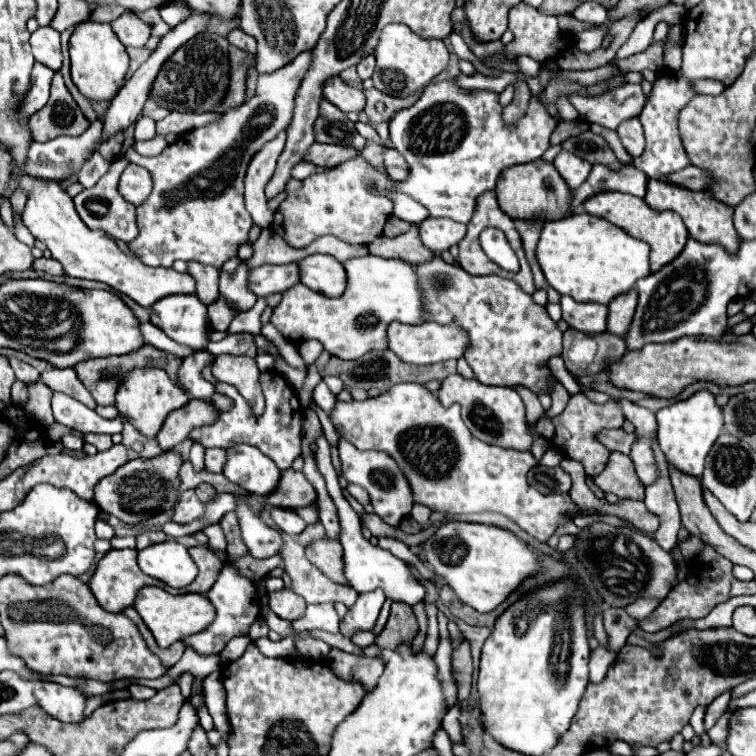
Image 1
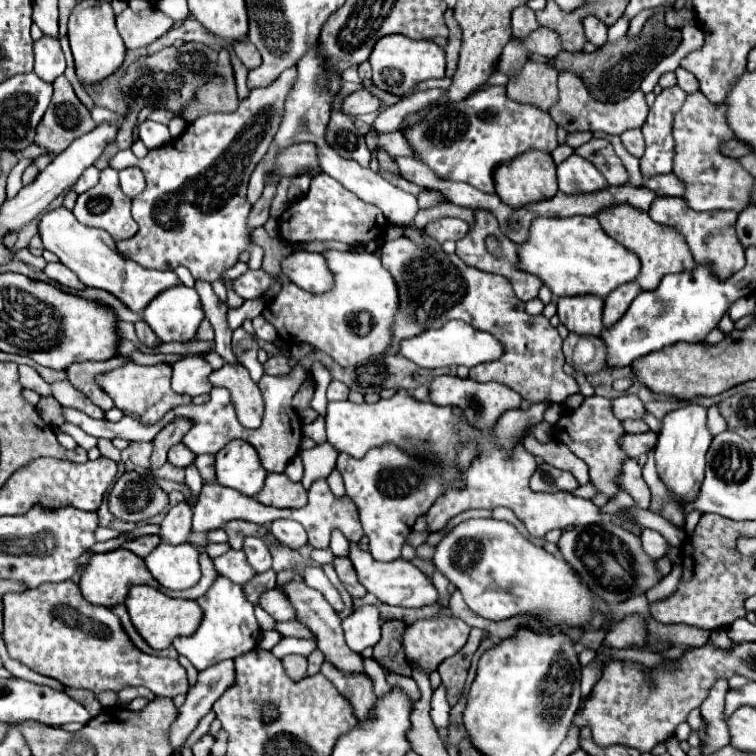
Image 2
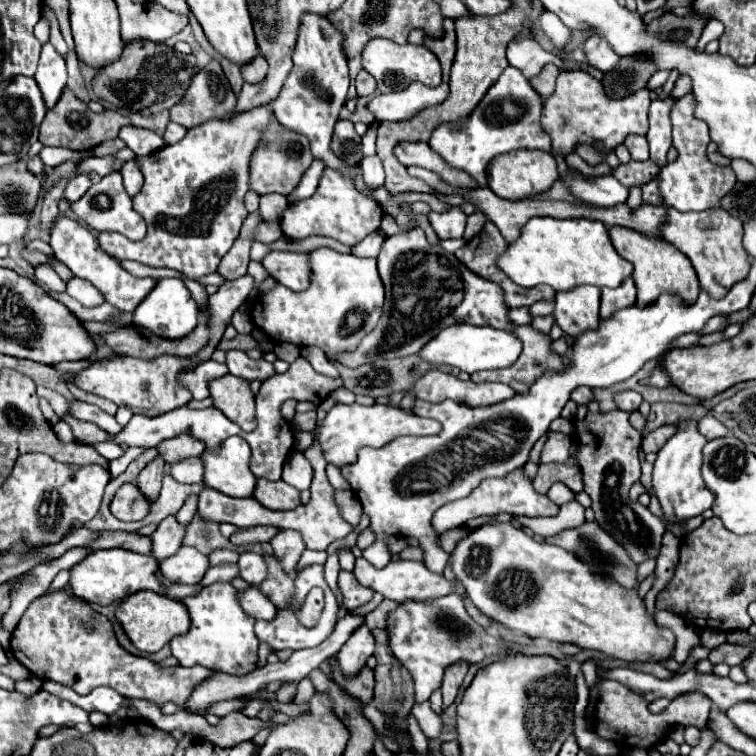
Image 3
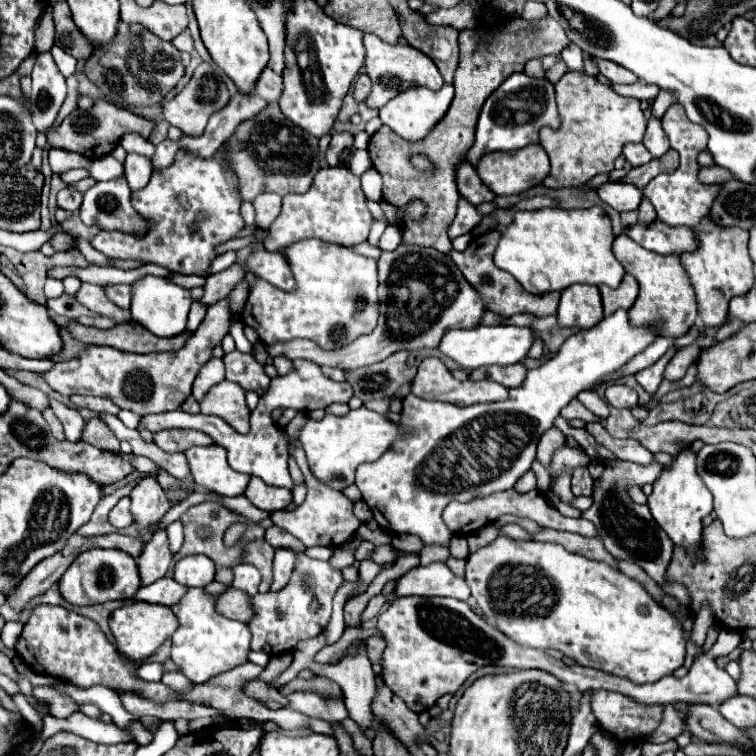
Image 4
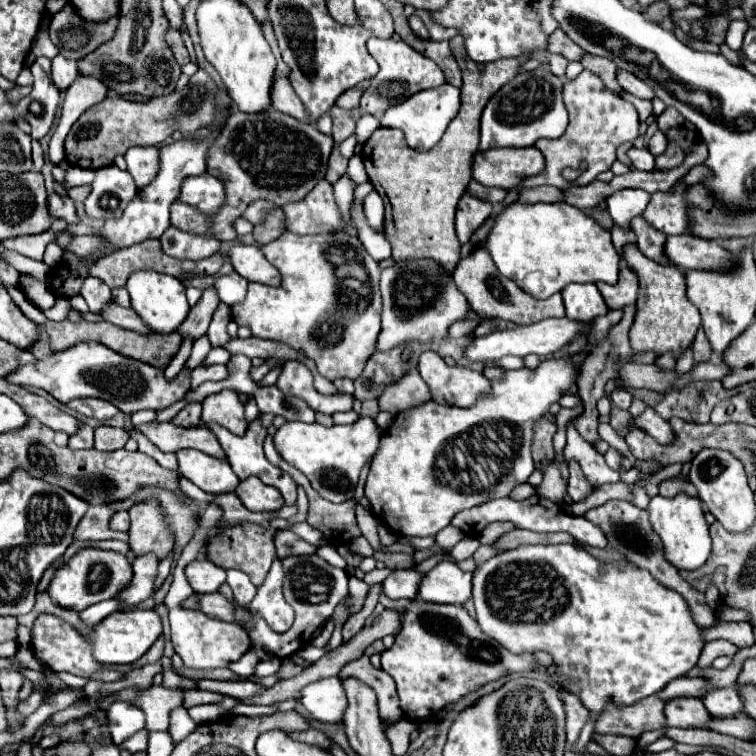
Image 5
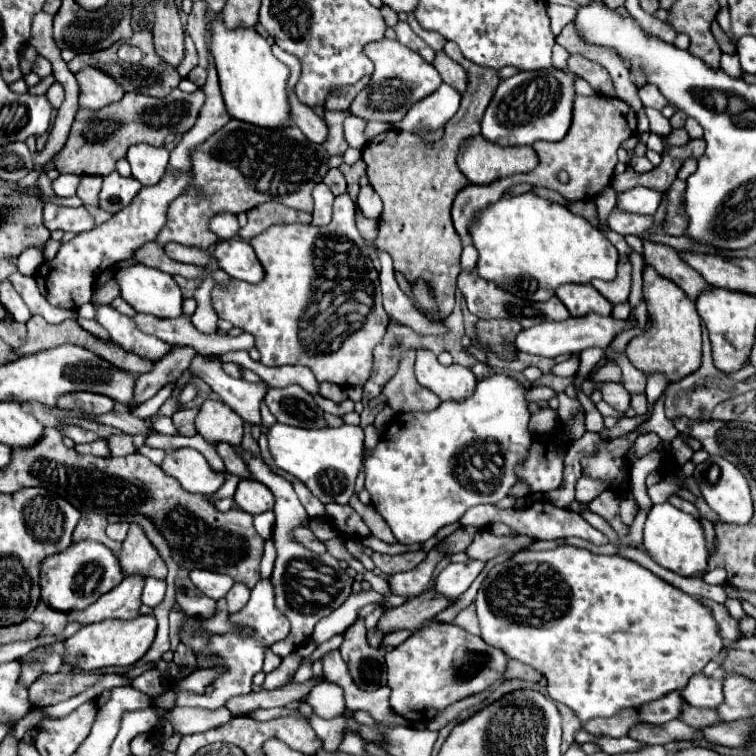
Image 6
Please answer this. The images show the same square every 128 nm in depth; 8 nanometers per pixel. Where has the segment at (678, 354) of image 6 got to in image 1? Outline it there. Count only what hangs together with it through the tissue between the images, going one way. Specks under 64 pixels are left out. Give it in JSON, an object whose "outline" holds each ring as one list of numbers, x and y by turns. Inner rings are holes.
{"outline":[[600,192,596,196,590,196,584,204,582,204,584,212,600,216,620,228,624,228,626,232,630,232,634,238,640,238,644,242,650,244,650,268,652,272,656,272,656,268,662,268,664,264,668,264,670,260,674,260,680,250,684,248,686,240,688,240,688,230,684,228,684,222,680,220,680,216,676,216,676,212,656,212,650,210,646,206,646,202,642,198,636,196,628,196,622,192]]}

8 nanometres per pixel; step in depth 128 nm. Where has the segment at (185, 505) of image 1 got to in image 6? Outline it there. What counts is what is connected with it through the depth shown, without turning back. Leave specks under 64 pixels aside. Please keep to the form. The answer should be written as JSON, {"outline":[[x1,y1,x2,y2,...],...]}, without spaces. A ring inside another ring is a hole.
{"outline":[[128,574,120,586,116,586,112,592,104,594,96,604,88,606,86,610,76,610,68,612,70,622,82,622,82,624,92,624,100,622,106,618,136,618,140,616,140,606,142,606,142,588,144,588,146,576,140,574]]}

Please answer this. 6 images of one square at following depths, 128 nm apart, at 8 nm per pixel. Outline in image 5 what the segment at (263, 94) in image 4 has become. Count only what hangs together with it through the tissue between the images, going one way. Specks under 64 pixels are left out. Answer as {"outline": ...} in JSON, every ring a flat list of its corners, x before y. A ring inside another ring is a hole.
{"outline":[[274,76,274,80,272,80,272,106,284,114,296,116,302,122,308,122,304,106,298,100,298,96,294,94,286,76]]}

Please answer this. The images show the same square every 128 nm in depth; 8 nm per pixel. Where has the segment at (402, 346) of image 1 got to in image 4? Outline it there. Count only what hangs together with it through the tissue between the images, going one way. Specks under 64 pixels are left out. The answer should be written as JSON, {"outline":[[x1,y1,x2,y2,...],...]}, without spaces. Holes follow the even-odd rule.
{"outline":[[478,326,470,330,450,330,444,334,444,338,438,344,438,350,446,356,450,356,454,362,458,362,460,368,474,370,480,366,508,366,516,364,526,358,528,350,532,346,532,330,520,328,520,326]]}

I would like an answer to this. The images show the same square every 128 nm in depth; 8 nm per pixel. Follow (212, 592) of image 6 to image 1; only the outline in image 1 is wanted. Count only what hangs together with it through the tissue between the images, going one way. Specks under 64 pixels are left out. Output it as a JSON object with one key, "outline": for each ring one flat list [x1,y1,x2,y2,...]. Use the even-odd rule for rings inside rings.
{"outline":[[166,540,138,550,138,566,148,576,158,578,172,588,190,584,198,574,198,568,188,550,176,540]]}

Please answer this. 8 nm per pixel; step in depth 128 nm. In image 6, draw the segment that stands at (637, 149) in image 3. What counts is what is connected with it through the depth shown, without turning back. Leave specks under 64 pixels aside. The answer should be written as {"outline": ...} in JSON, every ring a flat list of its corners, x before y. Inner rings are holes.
{"outline":[[632,154,632,158,630,158,630,166,632,166,636,172,648,172,648,170,654,168,646,156,636,156,636,154]]}

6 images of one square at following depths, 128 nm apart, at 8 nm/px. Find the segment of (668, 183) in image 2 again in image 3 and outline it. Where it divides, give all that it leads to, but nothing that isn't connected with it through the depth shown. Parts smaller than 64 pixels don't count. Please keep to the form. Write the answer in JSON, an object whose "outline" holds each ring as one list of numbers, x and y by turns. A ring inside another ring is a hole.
{"outline":[[652,178,648,184,642,186,642,200,660,204,660,188,656,188,656,178]]}

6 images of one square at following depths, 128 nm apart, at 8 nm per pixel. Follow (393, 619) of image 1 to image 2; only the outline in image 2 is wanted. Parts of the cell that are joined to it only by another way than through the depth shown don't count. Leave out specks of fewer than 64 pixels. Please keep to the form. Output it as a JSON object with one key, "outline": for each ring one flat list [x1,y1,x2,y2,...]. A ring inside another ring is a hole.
{"outline":[[386,620,382,624,382,638,374,646,374,658,384,668,402,676,410,676,412,670,410,670,410,664,406,660,404,646,402,646,404,630,406,630,406,624,402,620]]}

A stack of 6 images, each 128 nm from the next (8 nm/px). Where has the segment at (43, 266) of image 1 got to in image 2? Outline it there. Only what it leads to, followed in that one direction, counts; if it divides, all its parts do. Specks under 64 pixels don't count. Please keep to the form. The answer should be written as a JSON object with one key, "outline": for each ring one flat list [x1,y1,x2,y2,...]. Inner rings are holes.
{"outline":[[48,262,46,268,44,268,44,274,48,278,52,278,54,282,62,284,62,286,68,286,68,288,84,288,84,284,78,280,78,276,68,270,62,262]]}

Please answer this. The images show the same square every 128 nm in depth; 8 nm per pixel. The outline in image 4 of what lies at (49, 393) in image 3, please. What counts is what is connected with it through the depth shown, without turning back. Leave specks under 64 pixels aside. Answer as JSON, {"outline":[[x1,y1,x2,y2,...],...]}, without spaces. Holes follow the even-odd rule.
{"outline":[[50,398,50,406,52,406,54,414,58,416,58,420,62,422,66,438,72,440,72,442,78,442,80,434,82,434,82,426,84,426,84,418,78,414,78,410,68,408,68,406,64,406,62,402,58,402,54,398]]}

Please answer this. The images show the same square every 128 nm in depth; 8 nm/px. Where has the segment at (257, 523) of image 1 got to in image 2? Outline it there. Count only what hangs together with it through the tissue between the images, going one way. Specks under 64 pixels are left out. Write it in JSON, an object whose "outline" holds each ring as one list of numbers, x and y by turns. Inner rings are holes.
{"outline":[[248,536,244,540,244,552,248,562,252,564,252,568,256,572,266,572,272,566,272,558,270,558,270,550,264,542,264,538,260,536]]}

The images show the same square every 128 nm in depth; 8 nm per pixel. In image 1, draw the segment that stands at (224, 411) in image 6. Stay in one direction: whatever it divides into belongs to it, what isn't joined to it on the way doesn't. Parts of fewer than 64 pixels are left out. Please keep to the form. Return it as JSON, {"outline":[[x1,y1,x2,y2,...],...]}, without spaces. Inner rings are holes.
{"outline":[[220,354,212,364,212,374,218,382,228,382,238,388,238,392,250,402,256,414,264,412,264,396,258,382,260,370,256,360,250,356]]}

